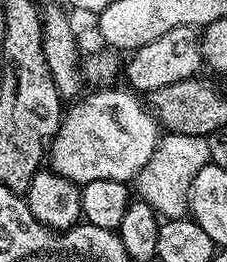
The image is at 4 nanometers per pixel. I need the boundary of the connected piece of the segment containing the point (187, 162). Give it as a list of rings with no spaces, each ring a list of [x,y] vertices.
[[[164,134],[154,149],[151,162],[139,172],[137,186],[138,196],[146,199],[155,208],[160,218],[170,219],[184,216],[188,212],[188,193],[197,171],[209,164],[208,141],[201,136]]]

